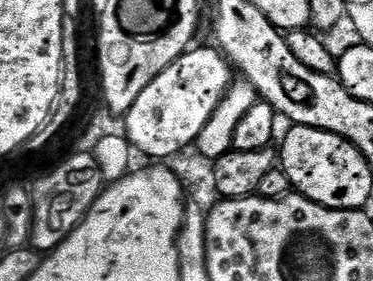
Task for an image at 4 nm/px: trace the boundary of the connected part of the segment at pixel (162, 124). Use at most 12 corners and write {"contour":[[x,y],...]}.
{"contour":[[212,45],[163,68],[123,116],[138,155],[196,143],[235,78]]}

